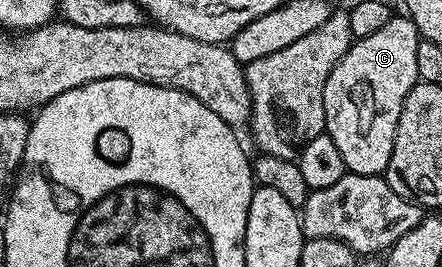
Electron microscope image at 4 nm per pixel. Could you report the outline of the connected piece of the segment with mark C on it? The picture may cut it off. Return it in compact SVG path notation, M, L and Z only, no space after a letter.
M394 16L391 20L387 20L387 24L383 24L383 28L371 32L371 36L356 39L347 53L341 57L339 64L335 64L331 76L327 76L323 88L324 133L329 134L331 140L335 140L348 173L384 175L391 160L391 148L395 144L395 128L399 124L399 112L403 108L403 100L419 80L415 68L415 55L418 54L419 44L422 41L410 18Z

